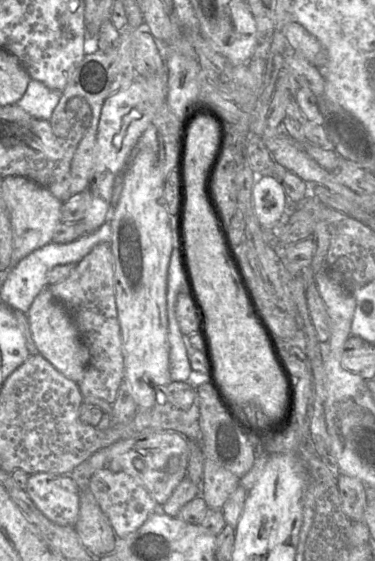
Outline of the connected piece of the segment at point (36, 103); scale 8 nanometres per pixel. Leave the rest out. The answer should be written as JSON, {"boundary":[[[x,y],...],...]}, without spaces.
{"boundary":[[[31,79],[21,99],[16,103],[21,109],[36,119],[50,119],[62,92],[45,86],[42,82]]]}

